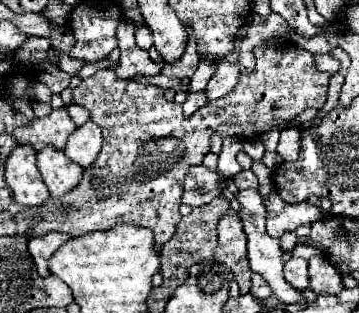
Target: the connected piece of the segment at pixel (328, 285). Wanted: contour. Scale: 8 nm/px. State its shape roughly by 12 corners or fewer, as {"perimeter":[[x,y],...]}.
{"perimeter":[[325,258],[309,260],[309,288],[343,290],[339,272]]}

